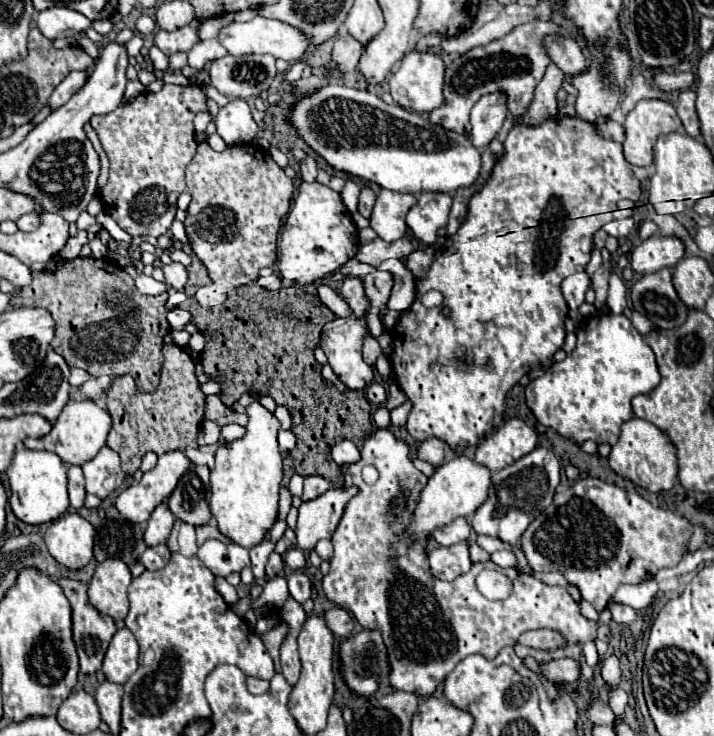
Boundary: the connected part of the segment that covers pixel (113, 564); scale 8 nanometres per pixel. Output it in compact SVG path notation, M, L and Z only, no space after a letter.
M107 558L97 564L93 580L87 588L89 602L111 618L125 618L129 612L127 586L131 584L131 572L119 558Z

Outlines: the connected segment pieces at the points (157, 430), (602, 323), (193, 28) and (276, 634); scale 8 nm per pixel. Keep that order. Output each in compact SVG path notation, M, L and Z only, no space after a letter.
M163 346L165 362L161 368L161 382L155 388L155 392L149 394L141 393L135 381L129 375L117 376L109 388L107 394L107 408L113 420L113 428L107 438L107 446L115 450L121 456L121 468L125 474L133 474L141 466L141 458L145 452L155 452L157 456L167 454L171 450L185 450L185 448L197 448L197 432L199 422L203 418L203 398L205 394L199 388L199 380L195 376L195 364L191 362L189 354L179 346Z
M609 310L597 312L585 322L577 332L577 346L567 354L565 360L555 362L543 376L531 380L525 386L525 402L529 410L537 416L543 426L557 430L561 436L581 444L585 440L595 440L597 444L615 444L619 440L621 424L633 418L631 400L637 394L647 394L659 384L661 376L657 370L653 350L643 342L641 334L633 328L631 320L623 314L611 314Z
M193 20L189 26L183 26L181 30L175 30L175 32L159 30L153 38L153 44L165 54L189 52L197 44L197 26L199 26L199 20Z
M281 622L277 628L273 628L271 632L267 632L267 634L261 636L261 640L265 642L265 648L269 650L273 662L275 662L275 670L277 670L277 672L281 670L281 666L279 666L279 646L281 646L285 634L287 634L287 630L285 630L285 624Z

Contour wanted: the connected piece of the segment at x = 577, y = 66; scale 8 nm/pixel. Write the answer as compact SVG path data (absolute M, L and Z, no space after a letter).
M557 36L557 38L545 38L545 46L549 46L551 60L569 76L579 76L587 72L587 56L583 54L581 46L575 40Z

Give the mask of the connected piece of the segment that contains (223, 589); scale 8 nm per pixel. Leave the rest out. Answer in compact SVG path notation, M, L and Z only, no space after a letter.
M219 576L215 578L215 589L223 596L223 600L227 604L235 604L237 602L237 590L229 582L225 582L224 577Z

